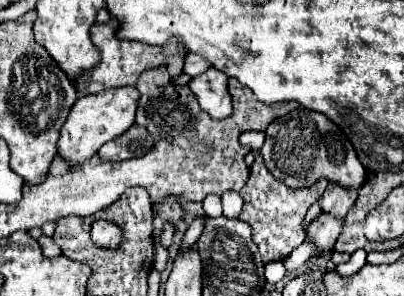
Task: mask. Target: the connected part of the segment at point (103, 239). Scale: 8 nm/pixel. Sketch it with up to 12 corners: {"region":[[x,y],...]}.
{"region":[[96,221],[92,241],[104,249],[116,249],[122,229],[110,221]]}

